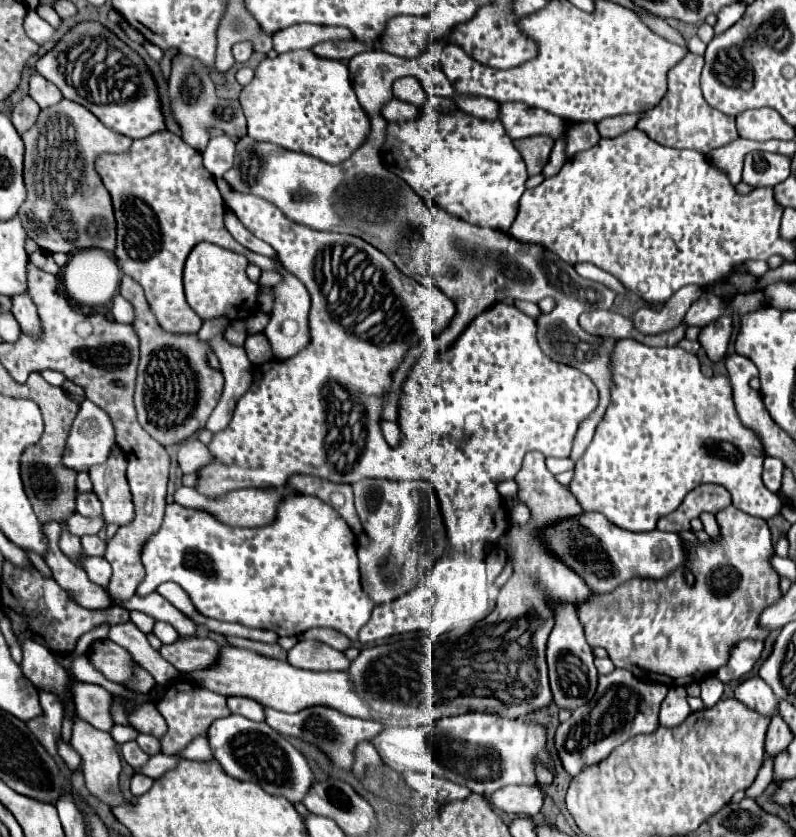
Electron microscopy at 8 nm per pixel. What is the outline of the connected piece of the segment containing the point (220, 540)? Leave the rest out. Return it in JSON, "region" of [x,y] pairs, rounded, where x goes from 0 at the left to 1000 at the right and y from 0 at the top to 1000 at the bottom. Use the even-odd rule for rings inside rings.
{"region":[[[356,591],[345,620],[338,627],[315,632],[288,630],[258,611],[215,601],[210,603],[205,630],[185,646],[177,668],[185,687],[172,704],[175,713],[192,708],[207,694],[217,694],[230,701],[245,728],[258,737],[308,749],[343,751],[351,761],[378,759],[393,749],[413,749],[448,766],[451,751],[464,742],[469,730],[469,718],[454,701],[446,637],[413,601],[396,591]]]}

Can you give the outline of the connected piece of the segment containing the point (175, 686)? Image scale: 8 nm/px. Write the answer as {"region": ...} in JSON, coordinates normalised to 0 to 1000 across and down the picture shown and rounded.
{"region":[[[217,814],[215,818],[210,818],[205,833],[197,838],[197,847],[212,866],[210,878],[202,883],[205,900],[212,900],[212,902],[220,902],[220,900],[230,897],[245,881],[260,878],[263,869],[270,859],[278,859],[278,857],[288,854],[288,847],[285,847],[285,840],[283,840],[280,830],[260,826],[260,823],[255,823],[255,821],[250,821],[240,814]]]}

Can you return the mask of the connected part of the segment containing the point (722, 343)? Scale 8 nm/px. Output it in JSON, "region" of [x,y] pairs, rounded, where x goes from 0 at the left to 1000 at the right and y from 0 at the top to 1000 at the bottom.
{"region":[[[908,376],[908,379],[898,381],[896,386],[891,386],[888,391],[881,393],[878,410],[893,431],[906,431],[913,424],[918,398],[921,398],[918,376]]]}

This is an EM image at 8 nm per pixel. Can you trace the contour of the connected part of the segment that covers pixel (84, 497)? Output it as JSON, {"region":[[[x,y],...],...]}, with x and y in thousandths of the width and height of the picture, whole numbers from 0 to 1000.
{"region":[[[117,587],[97,591],[97,613],[102,613],[104,618],[124,618],[127,615],[127,601]]]}

